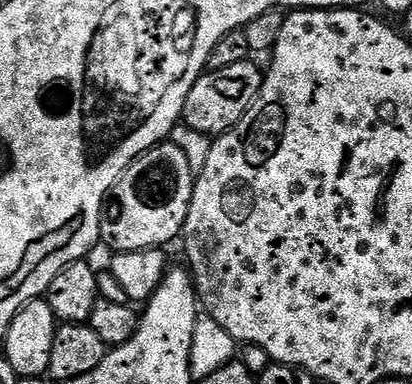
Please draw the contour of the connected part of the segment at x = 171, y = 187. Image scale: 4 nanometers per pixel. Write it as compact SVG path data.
M164 141L144 155L138 157L125 169L122 177L115 180L109 198L106 200L103 216L99 219L99 237L105 244L111 246L112 252L117 251L144 251L150 247L166 248L180 238L185 217L189 213L189 201L193 197L196 173L190 168L185 153L170 141Z

